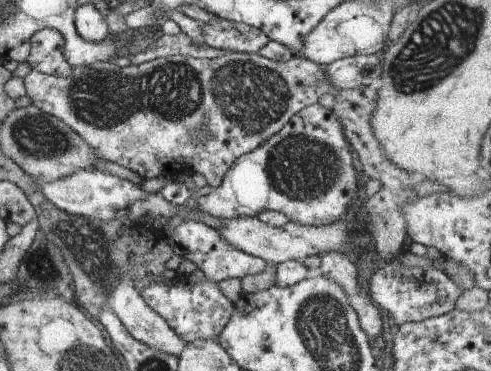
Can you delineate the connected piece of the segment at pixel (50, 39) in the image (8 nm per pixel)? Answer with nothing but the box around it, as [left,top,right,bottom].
[23,28,72,76]

